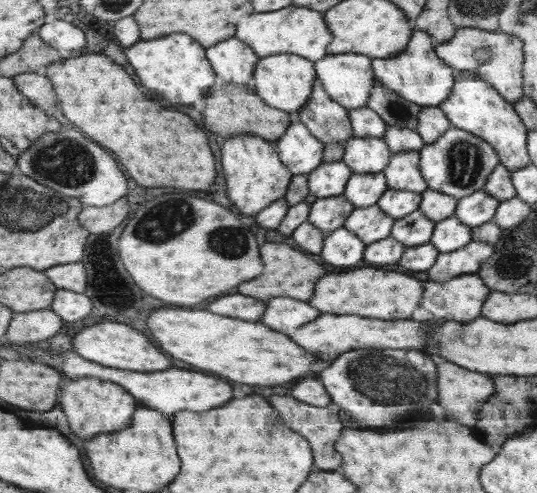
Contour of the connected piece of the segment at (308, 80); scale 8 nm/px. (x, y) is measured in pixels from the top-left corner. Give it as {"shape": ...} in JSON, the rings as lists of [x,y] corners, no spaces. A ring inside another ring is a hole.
{"shape":[[[275,54],[273,57],[261,58],[254,70],[252,86],[267,106],[297,115],[313,90],[315,77],[317,70],[310,59],[297,54]]]}

